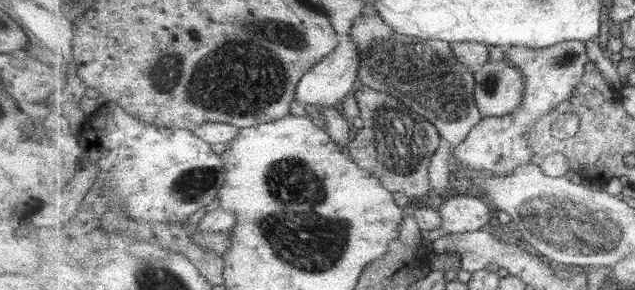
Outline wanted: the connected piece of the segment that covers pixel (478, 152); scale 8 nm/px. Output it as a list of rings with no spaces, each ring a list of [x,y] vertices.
[[[566,41],[553,47],[540,47],[531,49],[530,47],[512,46],[505,50],[505,58],[510,65],[516,65],[521,73],[524,73],[524,100],[508,118],[485,117],[479,125],[476,125],[469,134],[469,137],[454,150],[454,159],[459,160],[466,169],[470,171],[488,171],[490,175],[497,177],[511,177],[518,167],[529,165],[536,162],[539,158],[529,149],[528,133],[532,127],[546,115],[549,115],[555,108],[559,107],[564,101],[572,98],[573,92],[582,82],[586,72],[586,65],[590,62],[582,41]]]

